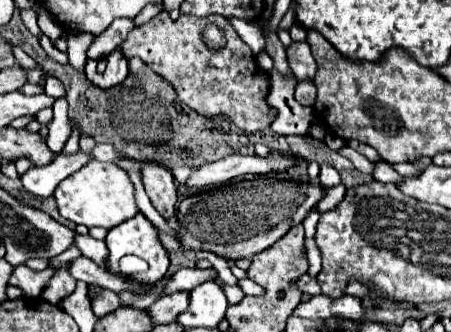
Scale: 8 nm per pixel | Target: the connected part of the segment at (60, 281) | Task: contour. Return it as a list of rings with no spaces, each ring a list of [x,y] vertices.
[[[73,245],[67,251],[63,251],[61,255],[53,257],[49,261],[49,265],[55,267],[55,273],[49,279],[49,283],[43,287],[41,299],[45,299],[47,303],[55,303],[57,305],[63,297],[67,297],[67,295],[71,295],[75,291],[77,281],[69,275],[69,263],[73,263],[73,259],[77,259],[77,257],[81,257],[81,251]]]

